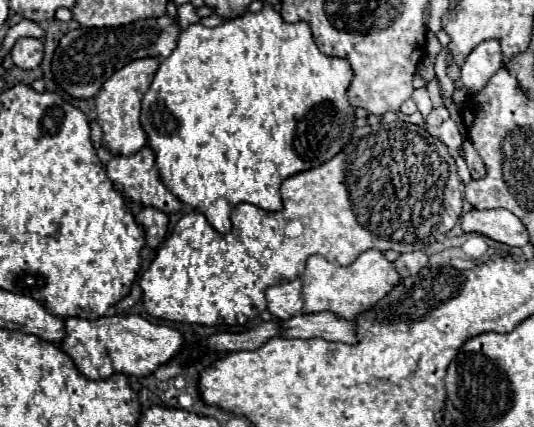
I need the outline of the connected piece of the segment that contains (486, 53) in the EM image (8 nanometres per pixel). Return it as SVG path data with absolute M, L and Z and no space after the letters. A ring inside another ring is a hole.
M496 39L482 41L464 61L462 65L462 85L468 89L468 93L478 93L484 89L484 85L490 81L490 77L502 67L502 51L500 43Z

